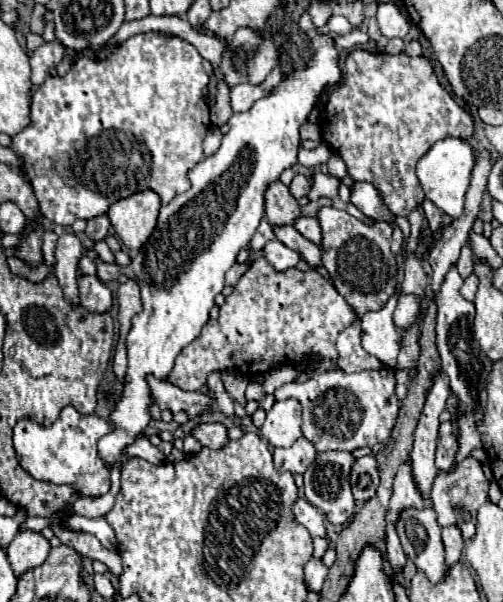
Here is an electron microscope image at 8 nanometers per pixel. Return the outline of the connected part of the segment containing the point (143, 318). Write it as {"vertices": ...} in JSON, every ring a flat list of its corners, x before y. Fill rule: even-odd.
{"vertices":[[330,17,322,29,314,29,316,51,312,63,282,79,270,97,256,101,250,111,230,117,230,131,224,135,220,149,188,173,192,187,160,209,158,225,148,243,138,251,132,263,122,269,128,279,140,285,144,309,132,319,132,329,126,339,126,385,110,415,114,433,98,441,98,453,110,467,124,459,122,449,130,445,150,421,148,405,152,397,144,377,152,373,166,379,182,347,198,337,208,321,208,311,214,307,214,297,224,289,224,273,236,263,238,251,250,243,264,217,266,185,296,163,300,125,306,121,322,89,340,81,338,53,326,35,330,31,344,35,350,29,352,25,346,17]]}

